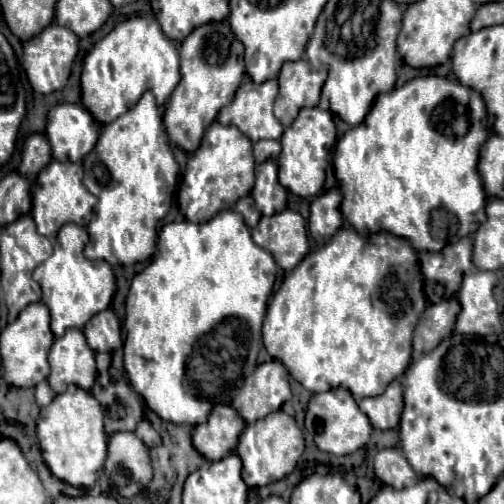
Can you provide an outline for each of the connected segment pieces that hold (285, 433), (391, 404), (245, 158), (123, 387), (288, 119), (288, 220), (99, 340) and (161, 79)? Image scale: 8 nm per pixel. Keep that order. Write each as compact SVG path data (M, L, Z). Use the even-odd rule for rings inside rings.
M274 411L244 429L244 433L240 435L236 453L240 455L244 465L242 469L244 483L248 487L262 487L262 485L280 481L294 471L300 455L304 453L304 437L294 417L286 415L284 411Z
M394 381L388 385L388 389L382 395L364 397L360 401L360 409L368 415L368 419L372 421L372 427L376 427L376 429L398 429L400 415L404 409L402 385L398 381Z
M214 121L206 131L200 149L190 157L182 177L178 203L188 221L208 221L218 211L232 209L234 203L240 197L248 195L254 185L252 141L244 133L240 133L238 127L220 125L218 121Z
M112 369L112 383L116 387L116 399L126 407L126 417L124 419L116 419L110 421L106 425L106 433L112 433L110 429L116 427L120 431L134 431L136 425L144 419L144 403L142 397L130 387L128 379L124 377L124 373Z
M306 59L286 61L282 65L278 77L280 95L274 107L274 115L280 119L284 127L292 125L300 109L318 105L320 89L324 81L326 81L326 73L312 69Z
M284 209L270 217L262 216L252 231L256 243L268 249L285 272L292 271L308 253L306 221L298 211Z
M112 309L96 313L96 317L84 325L84 335L94 351L114 351L122 347L120 321Z
M134 17L118 23L84 59L82 105L98 123L112 123L132 109L146 89L154 93L158 105L164 105L178 81L178 45L162 33L156 17Z

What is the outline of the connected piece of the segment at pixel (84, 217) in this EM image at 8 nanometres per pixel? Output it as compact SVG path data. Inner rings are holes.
M50 161L50 165L40 171L32 191L32 217L38 225L40 235L54 237L64 223L76 223L82 227L90 223L96 207L96 197L92 197L92 193L88 193L88 189L84 187L82 175L84 173L80 163L62 161Z

